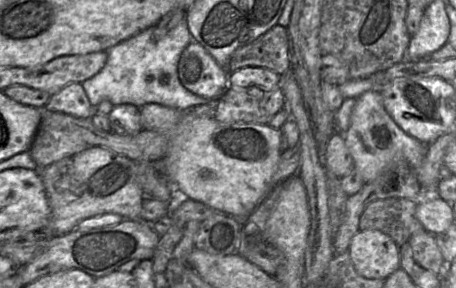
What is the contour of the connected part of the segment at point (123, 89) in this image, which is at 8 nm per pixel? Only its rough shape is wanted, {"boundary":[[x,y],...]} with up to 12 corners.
{"boundary":[[183,19],[149,27],[110,47],[81,83],[91,105],[179,111],[216,102],[179,80],[193,38]]}

